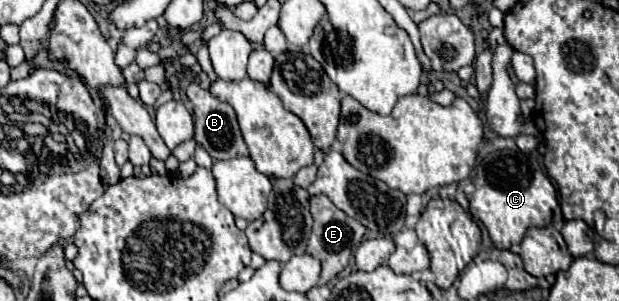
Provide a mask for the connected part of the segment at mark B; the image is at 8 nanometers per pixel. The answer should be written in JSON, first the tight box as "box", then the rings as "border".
{"box":[186,82,248,160],"border":[[[190,82],[186,88],[186,96],[192,104],[194,110],[194,140],[196,144],[214,158],[214,160],[228,160],[228,158],[236,158],[236,156],[248,156],[248,148],[242,140],[240,128],[238,128],[238,120],[236,120],[236,112],[230,104],[218,100],[210,90],[200,88],[198,82]]]}

